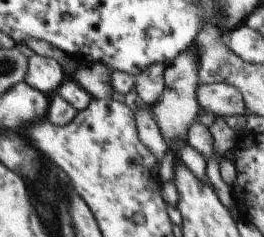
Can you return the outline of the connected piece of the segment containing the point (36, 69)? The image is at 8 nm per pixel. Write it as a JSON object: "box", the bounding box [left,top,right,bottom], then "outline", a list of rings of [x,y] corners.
{"box":[23,54,66,97],"outline":[[[36,54],[27,59],[26,75],[23,81],[36,91],[50,97],[55,94],[55,89],[64,79],[66,75],[56,60]]]}

